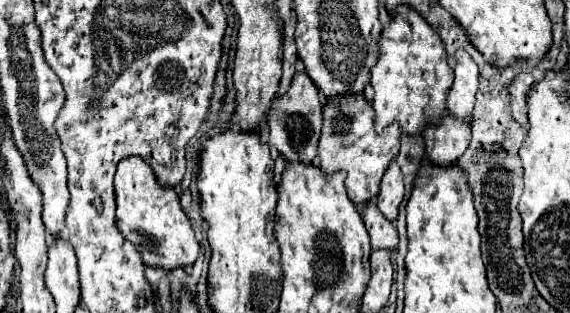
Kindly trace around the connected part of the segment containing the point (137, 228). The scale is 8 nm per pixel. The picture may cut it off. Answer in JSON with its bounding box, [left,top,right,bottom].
[116,158,200,268]

